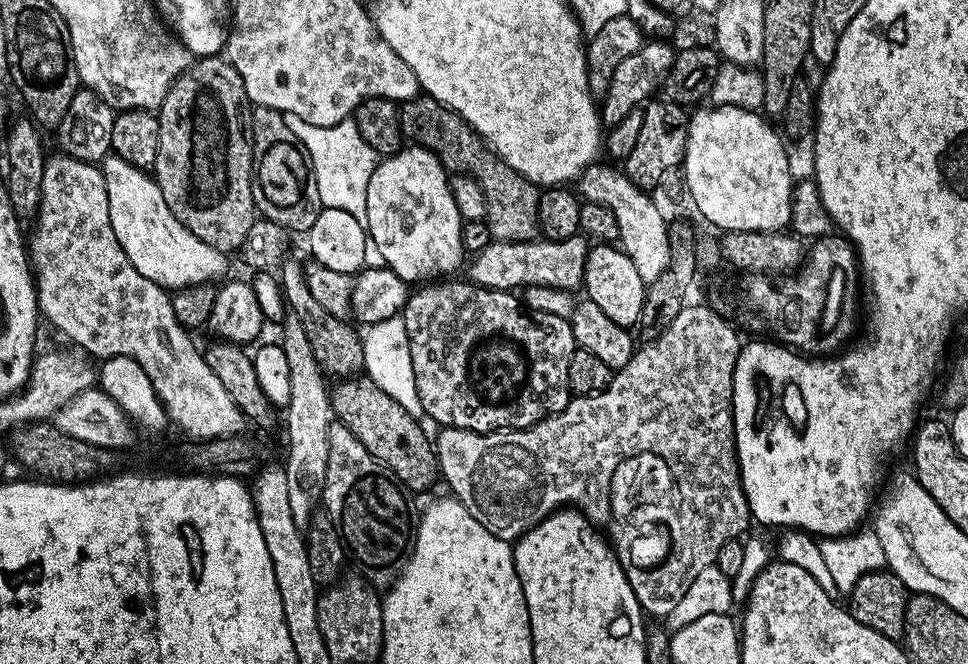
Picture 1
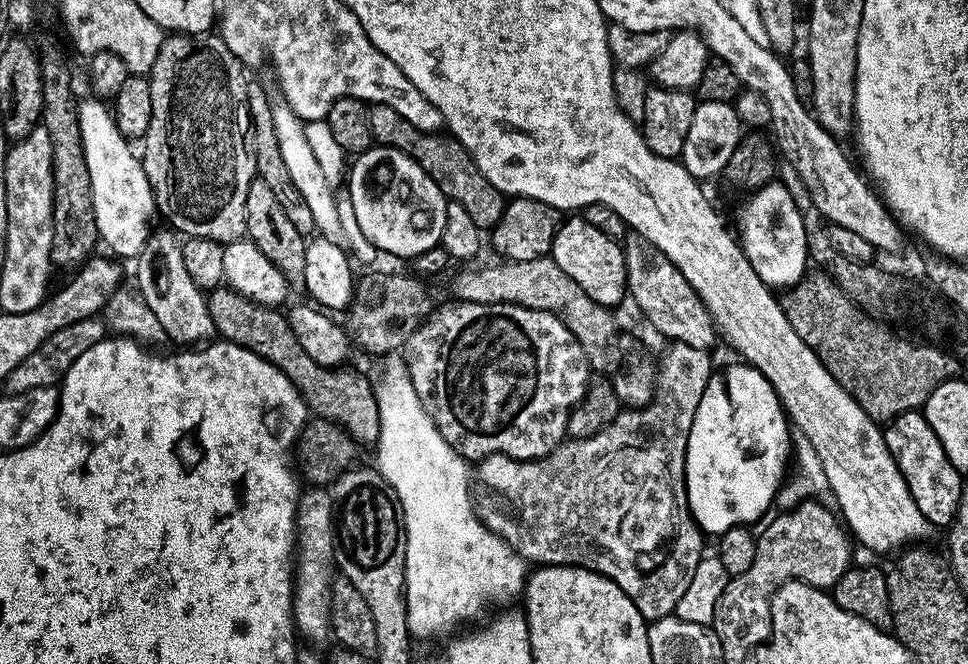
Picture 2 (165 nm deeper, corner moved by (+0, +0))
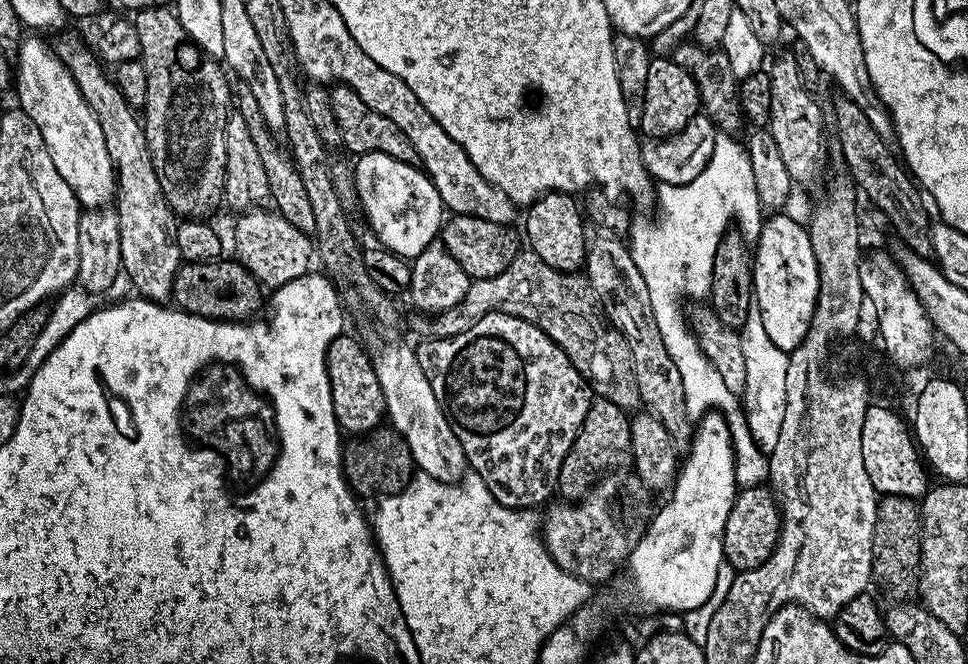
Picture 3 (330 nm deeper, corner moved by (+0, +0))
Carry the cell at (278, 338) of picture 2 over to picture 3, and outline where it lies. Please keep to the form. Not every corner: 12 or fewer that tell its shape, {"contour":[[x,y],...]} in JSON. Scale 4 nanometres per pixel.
{"contour":[[239,259],[181,263],[177,309],[248,322],[266,296]]}

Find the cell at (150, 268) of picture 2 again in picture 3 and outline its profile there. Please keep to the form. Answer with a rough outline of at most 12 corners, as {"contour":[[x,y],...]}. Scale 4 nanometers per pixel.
{"contour":[[64,30],[56,57],[90,106],[116,172],[123,275],[173,295],[178,216],[137,109],[91,47]]}

